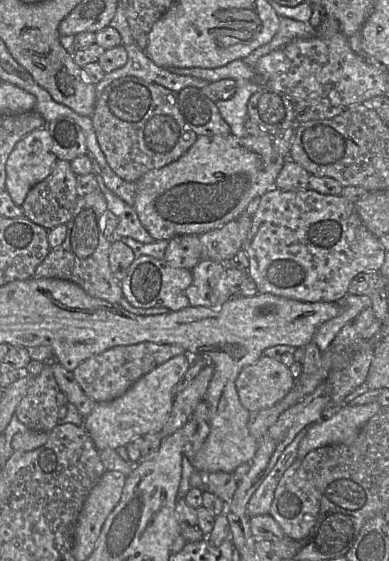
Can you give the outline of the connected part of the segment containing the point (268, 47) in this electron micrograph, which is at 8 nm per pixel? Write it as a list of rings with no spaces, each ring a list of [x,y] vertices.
[[[280,17],[280,26],[275,36],[265,45],[257,48],[243,60],[255,69],[258,60],[275,50],[278,50],[297,39],[307,39],[317,33],[315,27],[308,22],[302,22],[288,17]]]

